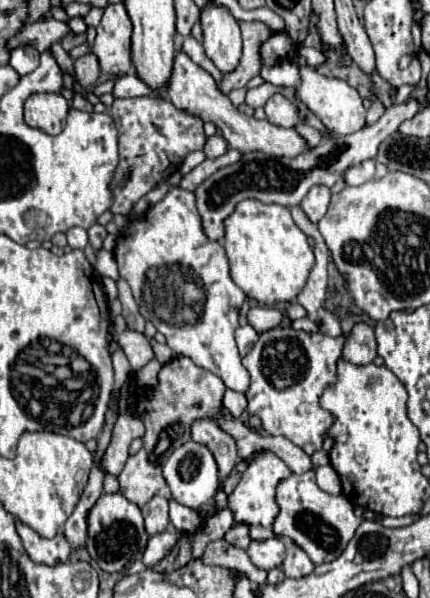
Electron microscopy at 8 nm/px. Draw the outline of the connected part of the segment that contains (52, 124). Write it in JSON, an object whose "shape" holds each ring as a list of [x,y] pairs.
{"shape":[[[33,94],[25,102],[25,122],[51,136],[65,128],[69,102],[59,94]]]}

